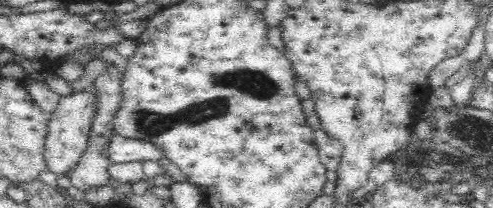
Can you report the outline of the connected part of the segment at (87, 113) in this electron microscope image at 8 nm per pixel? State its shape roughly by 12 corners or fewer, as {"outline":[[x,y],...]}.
{"outline":[[61,98],[47,125],[46,171],[68,175],[87,148],[95,99]]}

